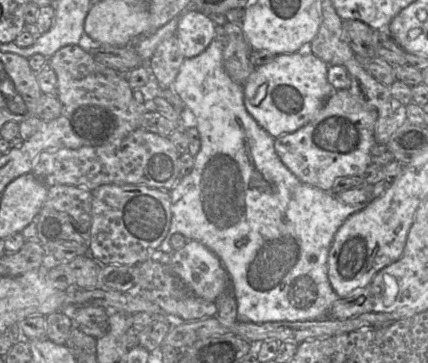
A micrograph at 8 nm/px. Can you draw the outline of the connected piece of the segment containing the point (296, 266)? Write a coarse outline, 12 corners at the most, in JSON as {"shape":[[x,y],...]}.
{"shape":[[221,42],[172,89],[201,147],[170,193],[237,320],[327,318],[348,205],[301,182]]}

